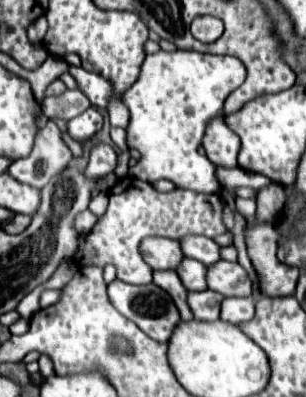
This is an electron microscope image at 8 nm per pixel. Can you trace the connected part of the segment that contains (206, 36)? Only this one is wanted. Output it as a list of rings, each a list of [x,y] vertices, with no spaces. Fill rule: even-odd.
[[[198,16],[192,22],[192,34],[200,40],[200,42],[214,42],[216,38],[220,38],[224,32],[222,20],[212,18],[212,16]]]

